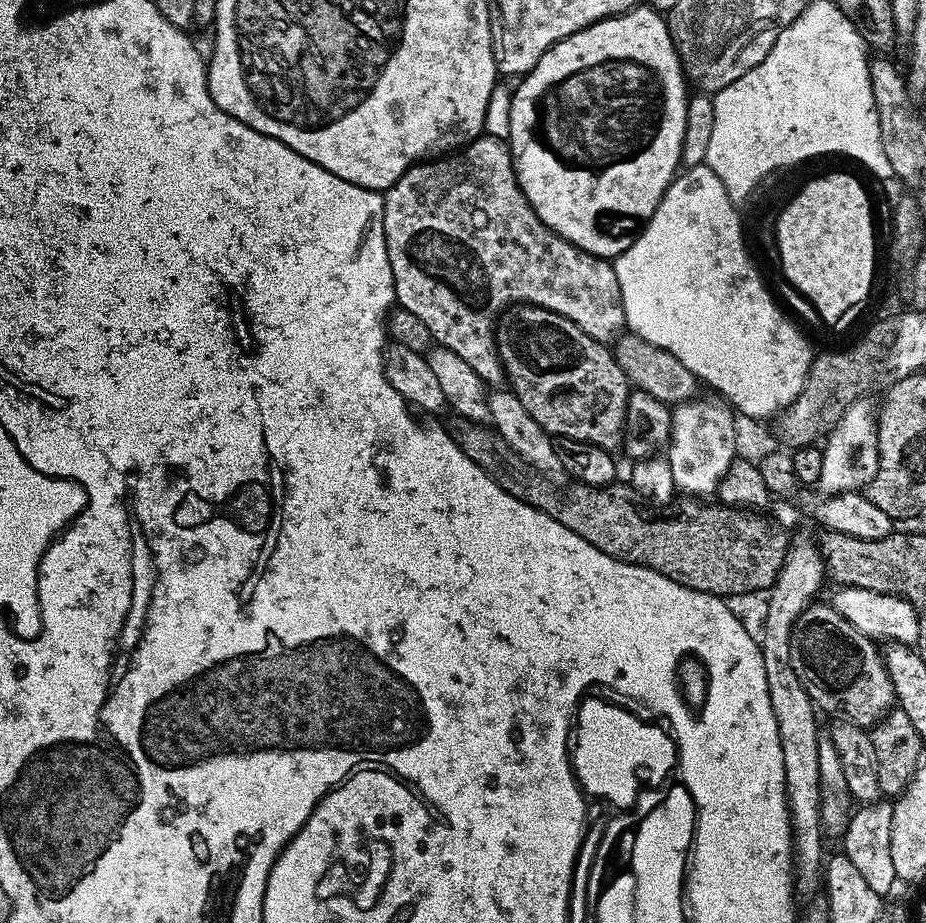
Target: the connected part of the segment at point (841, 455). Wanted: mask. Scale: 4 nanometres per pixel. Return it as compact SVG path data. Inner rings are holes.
M864 398L849 404L835 428L828 433L823 441L822 474L818 483L821 493L835 494L839 492L854 492L869 484L876 471L880 468L880 447L876 437L877 413Z

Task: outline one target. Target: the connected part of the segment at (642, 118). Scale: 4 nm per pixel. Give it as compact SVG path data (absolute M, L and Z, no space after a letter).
M649 6L632 8L618 16L608 16L570 34L564 40L559 40L550 51L542 54L538 63L517 84L520 85L514 88L510 102L510 134L506 137L506 143L512 152L514 170L525 198L547 228L566 238L574 247L601 258L621 256L639 236L640 229L658 210L660 199L671 186L682 164L680 155L686 134L686 106L690 85L684 79L682 62L672 41L667 19L657 9Z

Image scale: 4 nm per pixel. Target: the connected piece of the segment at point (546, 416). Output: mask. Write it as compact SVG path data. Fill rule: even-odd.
M536 304L519 305L520 325L509 336L501 335L498 340L500 362L511 391L526 406L526 410L553 438L564 436L565 441L582 440L587 443L616 450L626 440L628 422L628 393L630 376L618 361L612 357L612 348L607 344L590 338L570 318L554 314Z

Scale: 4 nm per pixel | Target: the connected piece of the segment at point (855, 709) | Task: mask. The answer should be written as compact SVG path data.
M813 602L804 608L792 628L792 665L791 670L801 680L809 698L824 712L841 712L843 719L857 727L868 730L873 727L893 707L894 697L887 666L877 641L862 634L850 621L842 618L831 603Z

